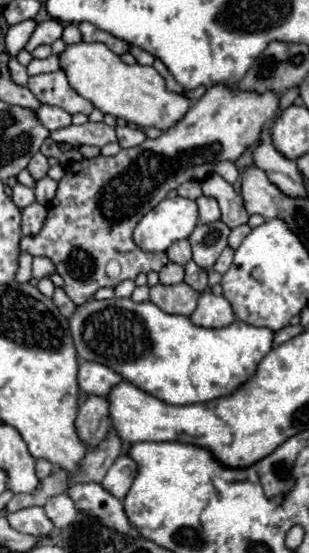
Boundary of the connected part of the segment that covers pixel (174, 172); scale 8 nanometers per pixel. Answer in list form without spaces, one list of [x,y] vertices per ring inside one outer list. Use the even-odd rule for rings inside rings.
[[[216,83],[202,99],[198,99],[182,121],[164,131],[158,139],[146,139],[138,147],[120,149],[114,157],[98,155],[66,165],[66,173],[58,183],[58,191],[48,205],[48,215],[36,235],[24,235],[20,251],[34,257],[48,257],[64,279],[68,297],[82,305],[102,287],[116,287],[140,273],[160,271],[168,263],[166,253],[142,251],[132,241],[136,223],[152,207],[156,207],[168,191],[184,181],[202,181],[218,161],[236,161],[250,145],[254,145],[260,129],[270,123],[278,111],[280,97],[276,91],[240,91]],[[118,261],[120,275],[108,279],[106,263]]]

